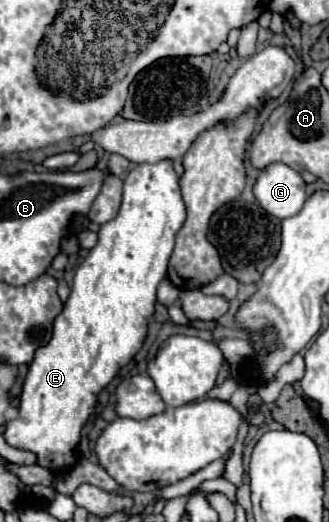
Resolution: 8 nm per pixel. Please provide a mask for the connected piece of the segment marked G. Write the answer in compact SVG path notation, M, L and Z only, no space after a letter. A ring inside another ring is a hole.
M272 163L260 171L254 195L260 207L278 219L296 215L308 197L302 175L284 163Z

